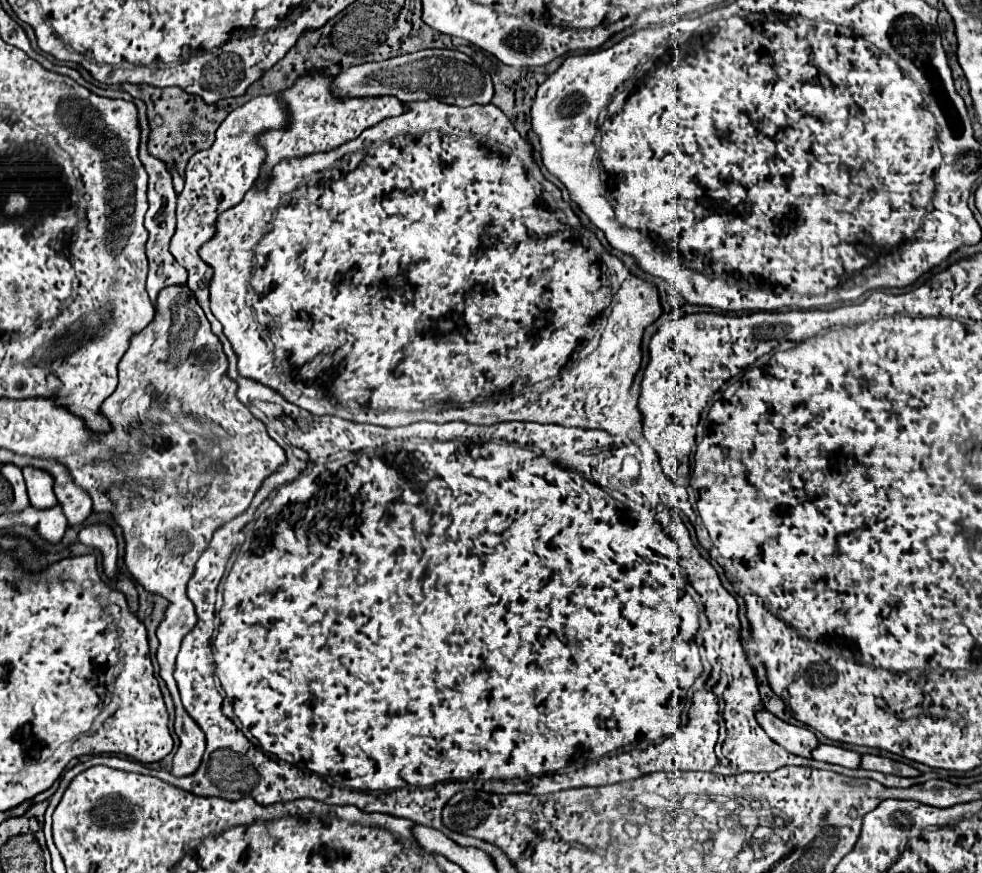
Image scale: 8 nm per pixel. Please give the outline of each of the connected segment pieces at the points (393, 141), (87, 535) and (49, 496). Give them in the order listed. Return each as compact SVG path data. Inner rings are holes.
M438 99L414 101L408 105L410 107L400 117L390 117L380 121L378 125L366 129L360 137L344 143L342 147L336 147L328 153L314 153L302 159L290 159L278 163L278 167L274 167L272 171L272 181L264 191L258 193L248 191L240 205L228 209L218 217L218 233L212 241L208 241L200 249L200 257L210 267L214 267L214 277L210 281L210 309L214 317L224 325L224 335L232 343L234 353L238 355L240 375L246 375L276 389L288 401L310 411L314 416L330 413L358 423L398 427L416 421L434 421L434 423L464 421L472 425L484 425L484 423L494 425L500 421L536 421L536 423L556 423L580 429L602 429L612 435L624 435L628 429L626 427L628 389L642 361L640 353L642 333L646 325L654 323L662 313L656 287L634 277L613 254L605 259L606 265L604 265L602 259L606 257L604 247L598 241L594 241L594 233L582 229L578 219L574 219L574 215L568 213L572 211L570 205L564 203L560 191L544 179L540 167L532 161L530 145L526 143L524 137L520 137L510 119L496 105L488 103L488 105L456 107L440 103ZM606 307L609 310L603 314L607 316L607 323L600 337L600 347L594 353L590 353L586 359L580 359L576 367L572 367L572 373L566 373L550 387L546 389L528 387L530 383L556 377L566 367L566 363L574 359L572 355L576 355L580 345L592 339L594 333L598 331L600 315L604 313ZM268 339L274 343L274 355L266 343ZM496 391L514 391L514 393L520 391L520 393L504 395L504 399L492 399ZM320 395L330 399L332 403L320 403Z
M94 525L94 527L82 529L78 533L78 541L98 549L102 555L102 567L104 567L106 577L118 579L118 567L116 567L118 545L116 545L116 537L112 535L112 531L106 525Z
M26 467L24 471L24 481L28 487L28 497L30 497L30 505L32 507L40 507L40 511L44 507L56 507L56 497L52 493L52 475L46 471L38 471L32 467Z

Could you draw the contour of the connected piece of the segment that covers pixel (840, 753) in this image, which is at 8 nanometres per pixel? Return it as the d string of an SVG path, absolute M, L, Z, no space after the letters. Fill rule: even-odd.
M820 743L818 747L812 749L812 759L836 763L836 765L842 765L842 767L848 767L848 769L858 769L858 765L860 765L858 753L844 749L844 747L838 747L838 745L824 745L824 743Z

